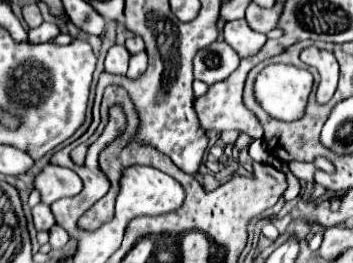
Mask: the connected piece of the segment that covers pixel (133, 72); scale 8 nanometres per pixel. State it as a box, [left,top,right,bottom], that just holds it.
[127,51,147,79]

